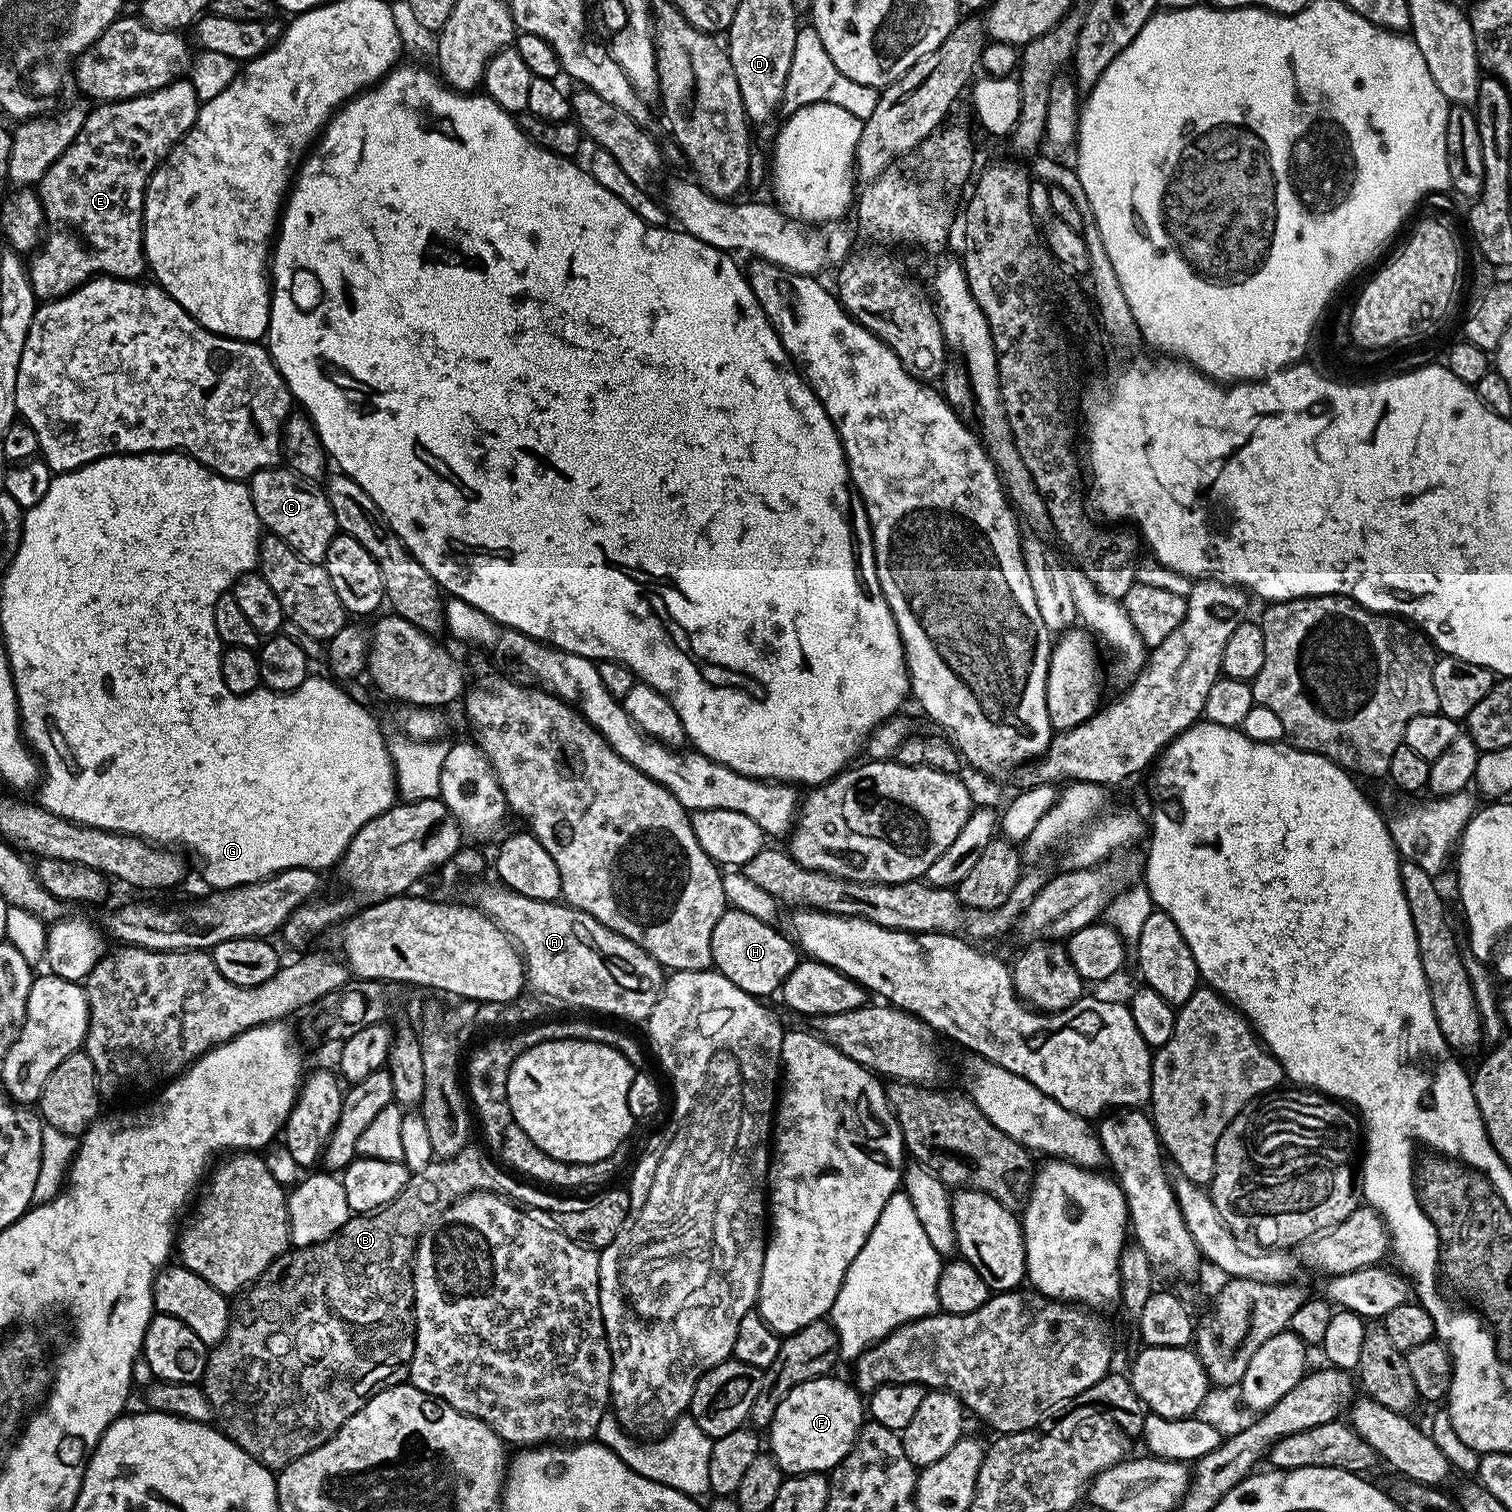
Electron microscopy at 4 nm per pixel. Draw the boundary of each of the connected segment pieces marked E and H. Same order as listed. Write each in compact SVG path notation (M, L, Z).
M181 78L172 81L171 84L162 86L153 92L147 92L138 97L131 97L129 100L116 100L112 103L97 103L93 112L89 111L84 117L84 125L78 134L78 138L74 138L74 142L70 142L70 146L62 154L62 158L58 158L58 162L54 162L54 166L50 166L50 170L46 170L46 174L40 179L38 185L38 195L40 204L44 208L44 222L46 226L54 226L54 222L50 222L50 214L52 218L64 218L64 220L72 220L70 224L70 232L78 244L78 248L82 252L86 252L92 262L96 264L94 268L98 268L98 276L116 276L119 280L134 280L143 277L146 272L146 261L144 258L144 195L148 189L148 183L152 175L156 173L156 168L168 156L168 152L173 148L180 139L188 133L188 131L196 125L196 115L200 112L202 101L196 96L195 86L192 85L191 79Z
M729 907L722 918L718 918L718 926L714 926L714 934L710 938L715 971L730 978L730 982L734 982L738 990L746 990L746 994L757 998L775 997L798 959L797 945L778 929L754 918L754 914Z

